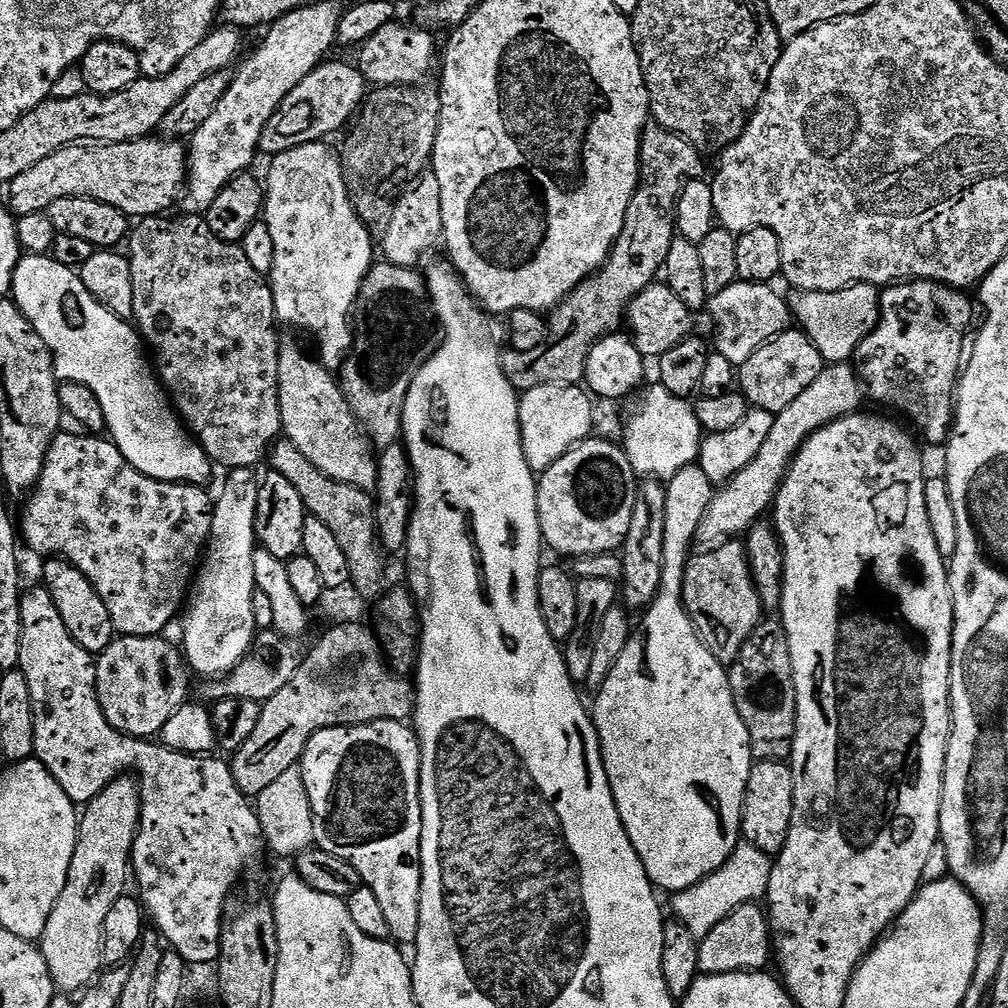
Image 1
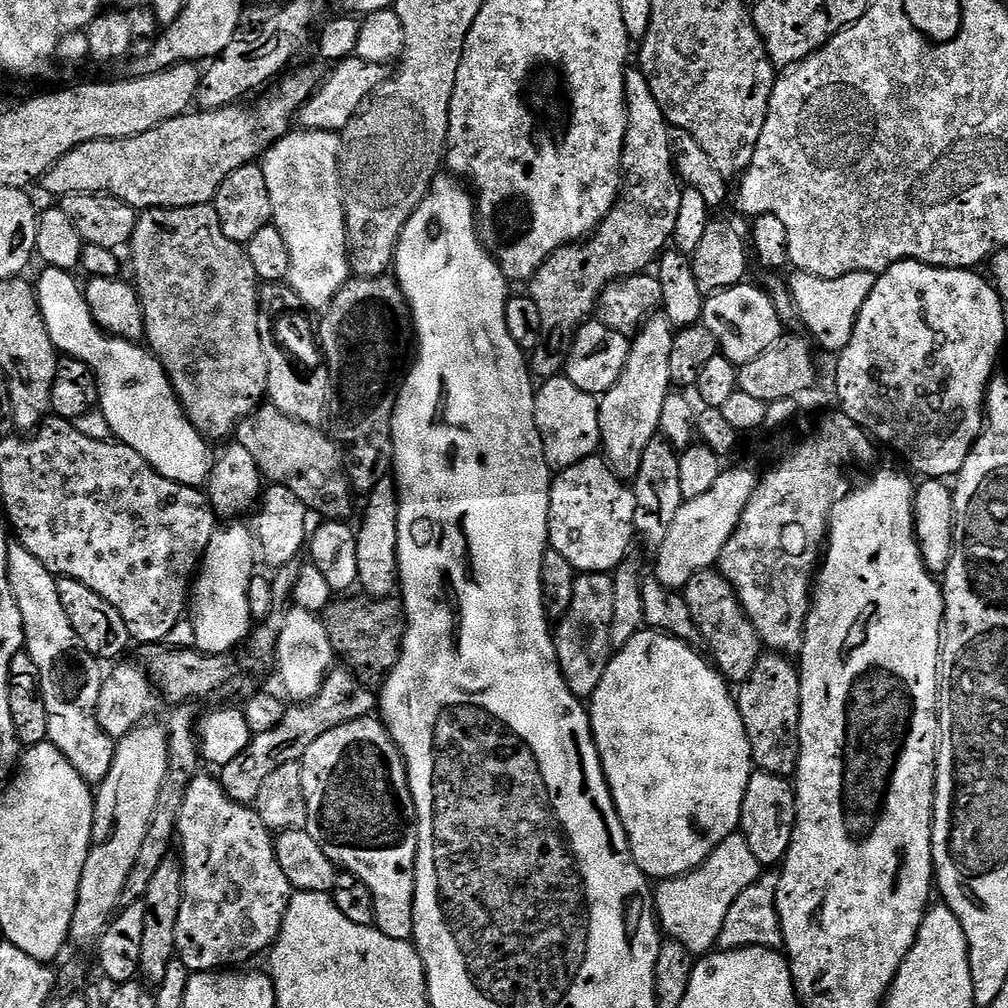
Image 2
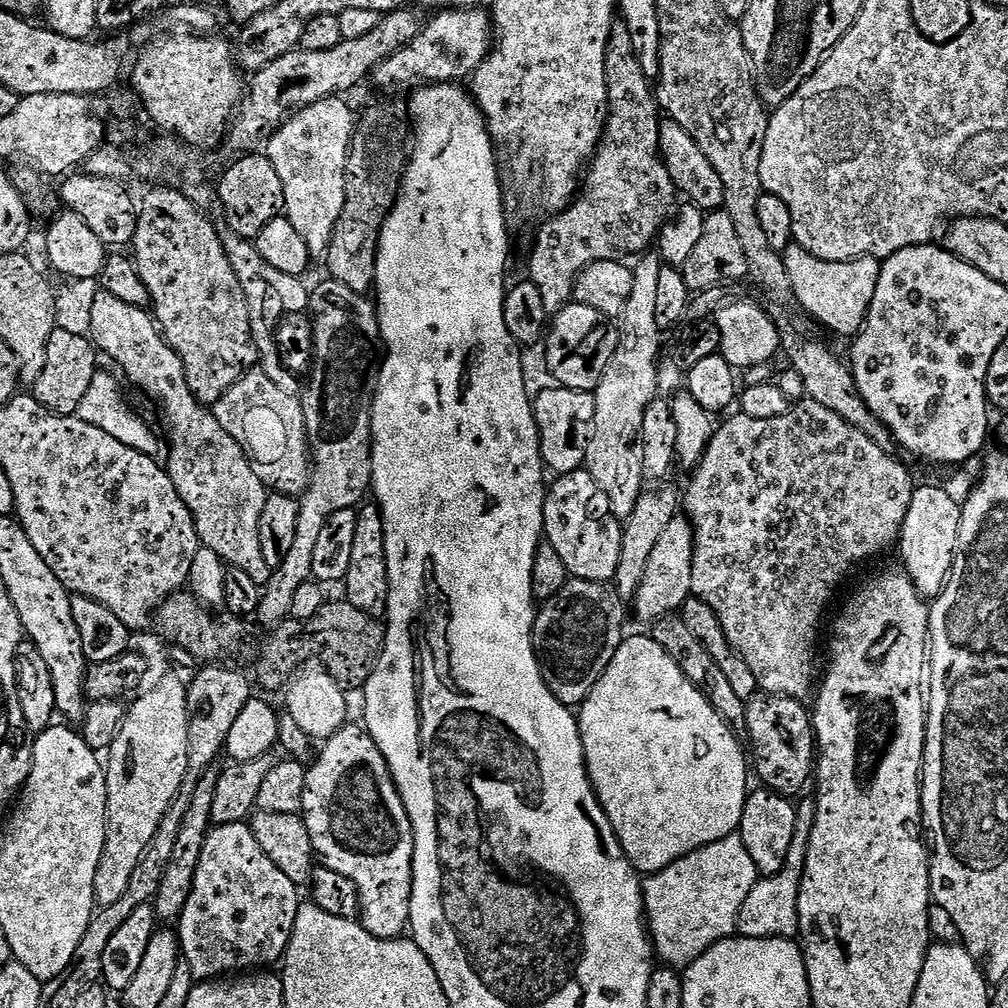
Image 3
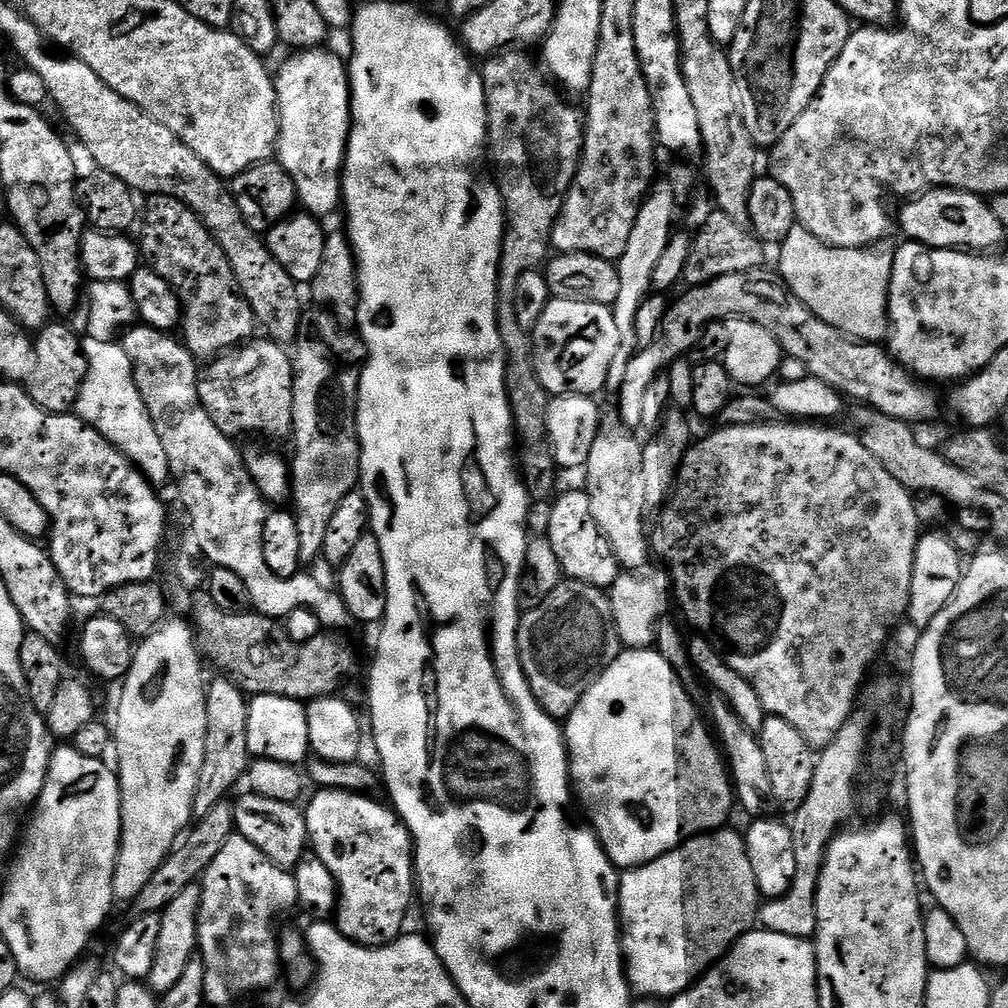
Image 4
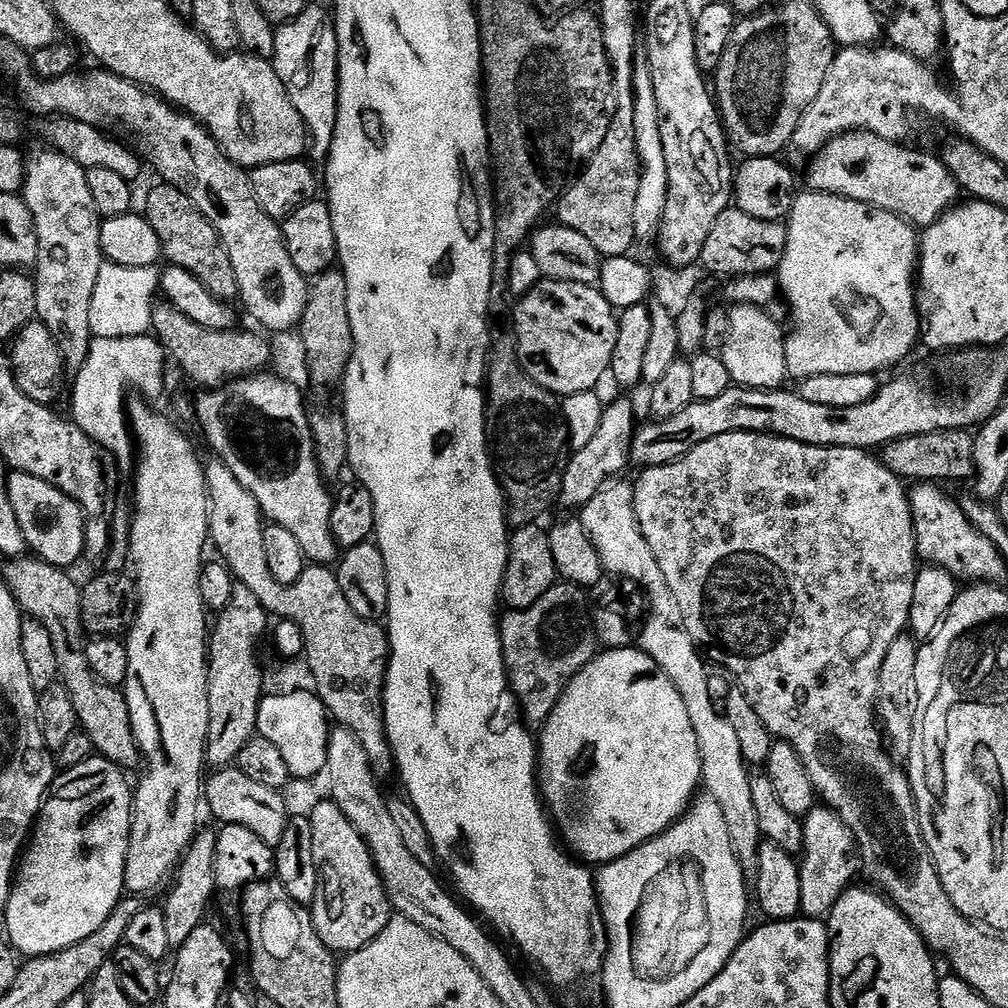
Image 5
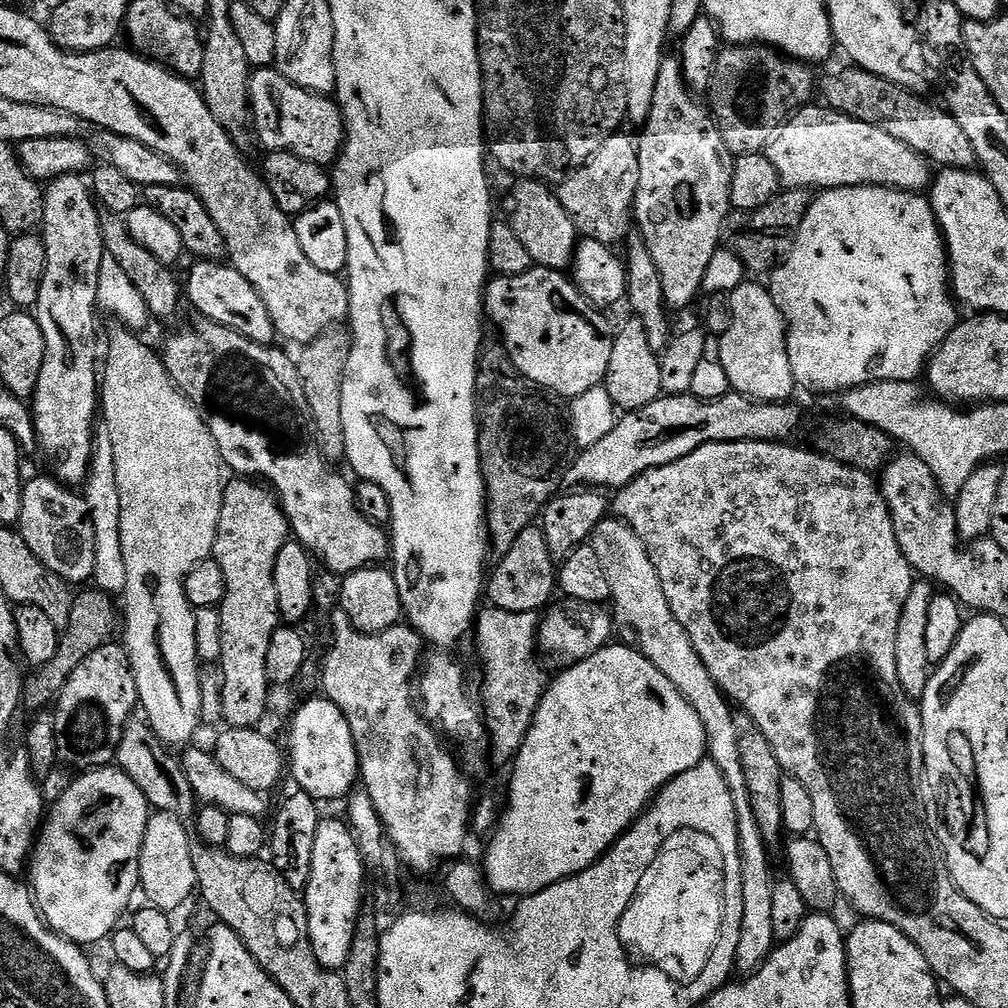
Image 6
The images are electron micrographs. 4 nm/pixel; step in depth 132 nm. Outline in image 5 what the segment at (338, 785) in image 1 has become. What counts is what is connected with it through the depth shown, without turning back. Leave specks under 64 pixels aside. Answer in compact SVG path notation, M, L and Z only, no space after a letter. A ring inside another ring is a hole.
M323 802L313 810L310 819L314 830L314 858L317 868L320 869L320 889L316 901L310 905L312 925L318 938L322 938L322 942L331 952L351 954L374 942L374 938L378 938L378 934L386 930L393 918L394 909L388 900L388 891L384 889L380 871L376 869L372 851L362 834L352 825L350 818L346 818L346 814L342 814L342 810L336 804Z

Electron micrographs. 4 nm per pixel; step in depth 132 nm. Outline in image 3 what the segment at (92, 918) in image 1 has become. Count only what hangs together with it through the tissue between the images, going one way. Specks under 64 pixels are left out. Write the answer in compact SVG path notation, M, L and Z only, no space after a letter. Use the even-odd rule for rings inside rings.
M164 680L157 688L150 689L145 696L139 696L137 695L131 701L131 703L133 702L132 708L130 704L130 707L125 711L124 724L120 727L120 732L116 735L116 741L112 743L112 747L106 756L106 775L108 777L106 846L102 850L102 862L98 862L98 874L94 874L94 894L96 895L96 903L100 906L109 904L110 902L118 902L118 897L125 892L126 885L130 883L130 878L134 874L134 866L138 866L138 862L142 858L146 846L150 846L150 838L154 838L154 830L158 830L158 822L162 822L166 810L174 802L174 798L186 778L186 770L188 769L188 693L185 685L183 683L180 685L176 680Z

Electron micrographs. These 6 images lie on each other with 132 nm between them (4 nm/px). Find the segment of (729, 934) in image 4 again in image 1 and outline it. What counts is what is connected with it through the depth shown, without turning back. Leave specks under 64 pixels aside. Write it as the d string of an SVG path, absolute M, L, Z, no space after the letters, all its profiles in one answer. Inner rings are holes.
M741 842L730 854L728 861L718 870L714 870L714 874L702 878L702 882L677 892L671 897L671 915L681 920L686 930L690 930L690 934L703 938L706 934L710 934L710 930L714 930L714 926L718 926L718 922L722 922L722 918L734 914L738 906L754 904L767 897L773 867L773 857L758 850L758 846Z

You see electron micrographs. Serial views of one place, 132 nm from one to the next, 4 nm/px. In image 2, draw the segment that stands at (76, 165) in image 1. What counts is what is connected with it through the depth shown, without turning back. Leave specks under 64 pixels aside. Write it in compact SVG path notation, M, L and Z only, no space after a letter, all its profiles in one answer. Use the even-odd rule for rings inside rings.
M304 68L301 72L291 72L289 71L275 85L277 88L269 96L264 96L257 102L256 108L229 106L211 110L192 110L185 115L175 116L154 126L154 130L146 130L146 134L127 136L121 140L91 140L85 144L79 144L77 148L60 157L44 173L42 185L44 184L45 190L50 195L60 196L59 198L74 196L78 192L117 196L122 202L126 202L137 210L212 204L222 182L226 182L226 178L234 174L234 170L263 157L277 140L288 135L297 119L300 107L316 91L318 79L316 80L315 74L310 69Z

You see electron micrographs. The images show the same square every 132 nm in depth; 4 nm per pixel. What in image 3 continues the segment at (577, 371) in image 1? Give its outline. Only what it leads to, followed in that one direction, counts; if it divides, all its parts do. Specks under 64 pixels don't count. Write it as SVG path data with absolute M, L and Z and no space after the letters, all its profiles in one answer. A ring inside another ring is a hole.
M622 22L613 23L610 30L610 42L606 46L606 86L608 118L604 121L604 135L600 137L596 155L592 157L587 169L586 183L576 199L563 212L555 213L541 223L545 224L536 236L532 257L528 260L527 279L531 280L534 286L538 286L542 294L542 303L549 314L558 313L567 304L573 303L572 291L576 285L576 275L586 266L603 260L624 262L629 259L627 256L636 258L647 253L648 243L651 240L653 243L659 237L660 229L664 227L673 211L672 203L678 199L677 188L660 155L659 128L662 112L656 102L656 93L650 83L650 77L644 73L642 66L638 66L638 54L634 54L634 45L630 42L630 30Z

